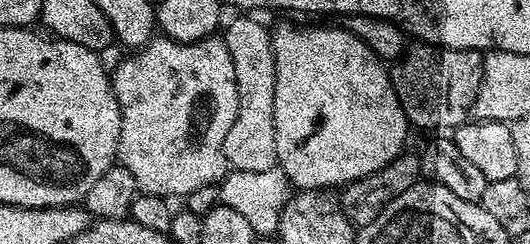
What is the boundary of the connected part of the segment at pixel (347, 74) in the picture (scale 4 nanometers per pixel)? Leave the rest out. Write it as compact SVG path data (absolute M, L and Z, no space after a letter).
M297 24L272 25L273 57L275 58L275 146L277 162L289 179L290 185L297 190L333 190L348 186L354 180L362 180L365 176L387 167L393 160L402 155L401 147L405 144L405 135L411 132L409 119L403 114L403 106L399 106L399 98L393 89L391 72L374 54L371 46L350 32L348 27L332 28L329 24L313 24L310 28L300 28Z

